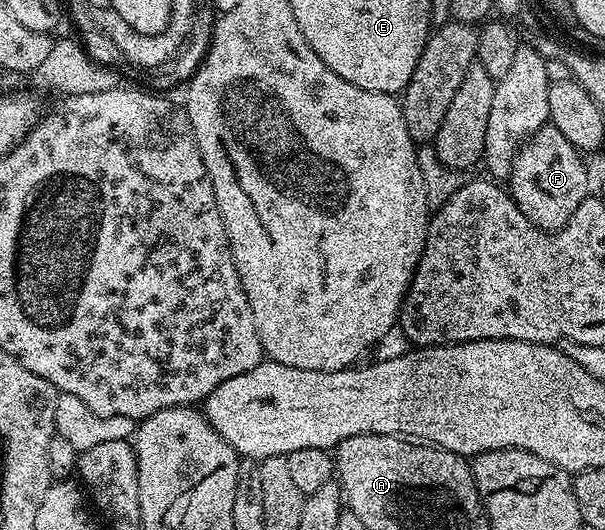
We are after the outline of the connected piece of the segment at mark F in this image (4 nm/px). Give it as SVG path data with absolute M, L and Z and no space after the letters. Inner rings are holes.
M550 123L542 126L516 151L512 164L510 192L516 205L539 229L555 231L563 227L578 211L578 203L589 196L588 169L584 166L581 150L572 146L570 139Z

